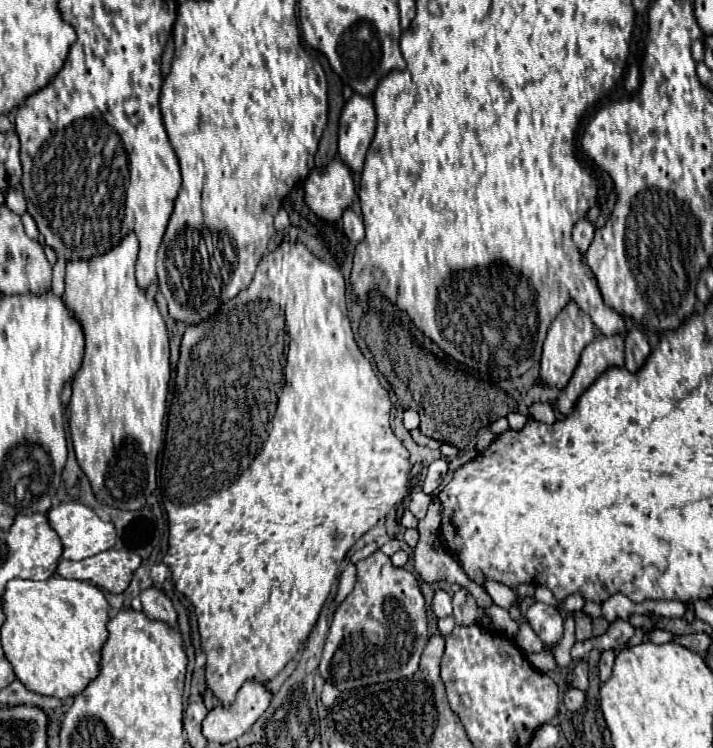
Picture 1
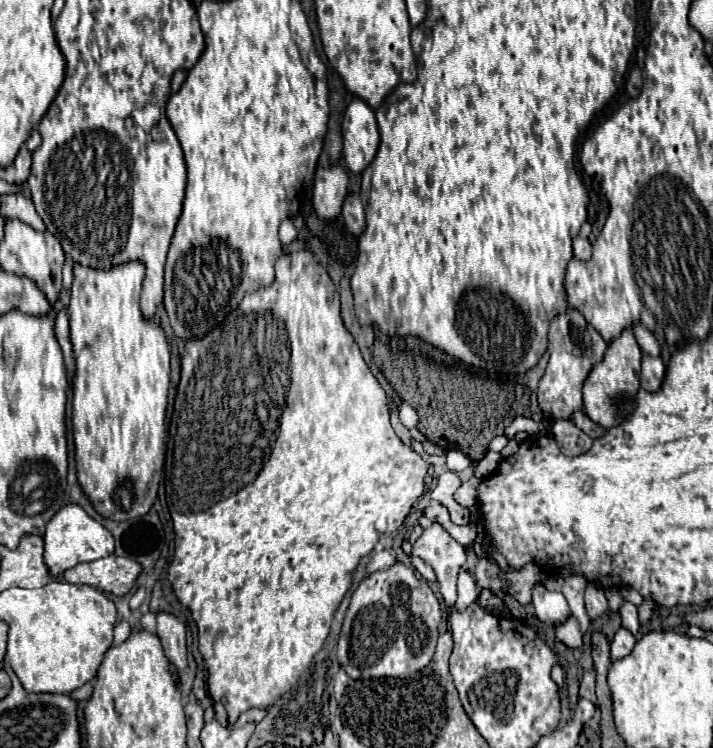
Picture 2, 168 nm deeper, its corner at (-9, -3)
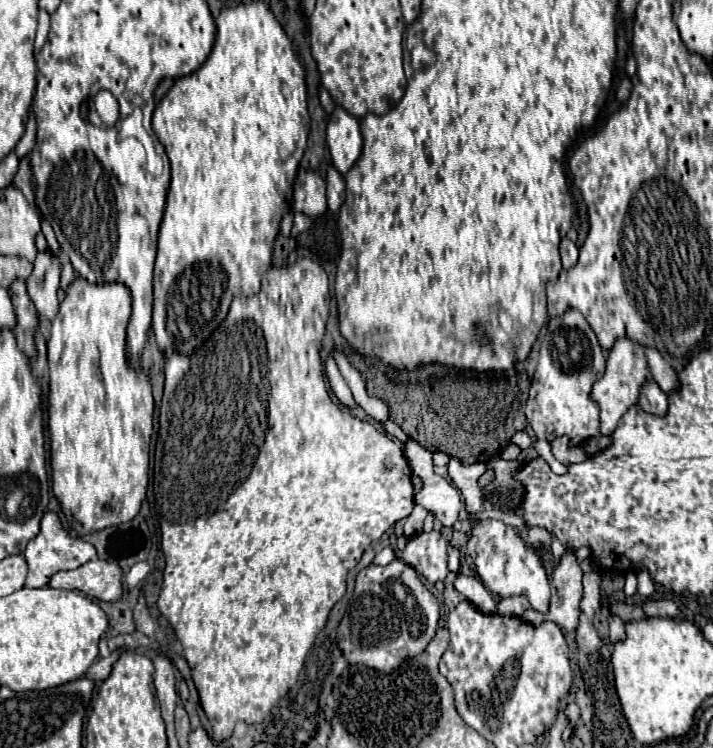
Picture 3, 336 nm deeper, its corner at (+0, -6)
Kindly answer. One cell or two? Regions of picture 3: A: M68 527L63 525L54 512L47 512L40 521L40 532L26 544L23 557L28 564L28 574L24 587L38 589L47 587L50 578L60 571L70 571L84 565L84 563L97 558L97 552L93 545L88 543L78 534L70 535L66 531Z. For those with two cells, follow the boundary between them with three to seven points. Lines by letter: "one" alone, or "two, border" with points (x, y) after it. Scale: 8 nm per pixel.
A: one

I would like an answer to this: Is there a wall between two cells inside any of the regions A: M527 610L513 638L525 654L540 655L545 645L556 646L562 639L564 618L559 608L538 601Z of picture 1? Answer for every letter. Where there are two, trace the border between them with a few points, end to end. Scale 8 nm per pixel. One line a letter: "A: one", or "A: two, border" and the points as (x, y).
A: two, border (523, 620), (534, 632), (545, 644)

